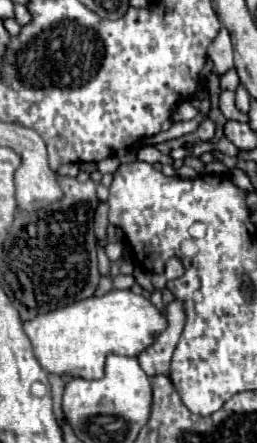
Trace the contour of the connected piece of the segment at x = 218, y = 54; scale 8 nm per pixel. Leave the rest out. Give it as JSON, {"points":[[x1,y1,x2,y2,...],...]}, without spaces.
{"points":[[222,28,218,32,218,36,210,42,208,46,208,58,214,62,214,72,218,76,226,74,230,68,234,68,234,60,232,60,232,42,230,42,230,34,226,28]]}

